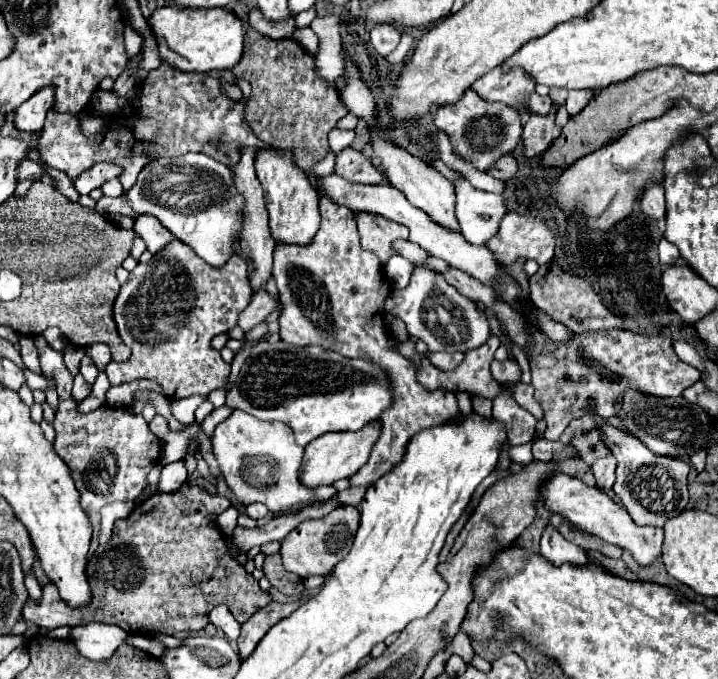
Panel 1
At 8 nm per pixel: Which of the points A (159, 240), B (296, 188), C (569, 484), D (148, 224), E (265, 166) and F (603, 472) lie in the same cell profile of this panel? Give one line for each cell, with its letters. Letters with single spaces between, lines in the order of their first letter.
A D
B E
C
F

